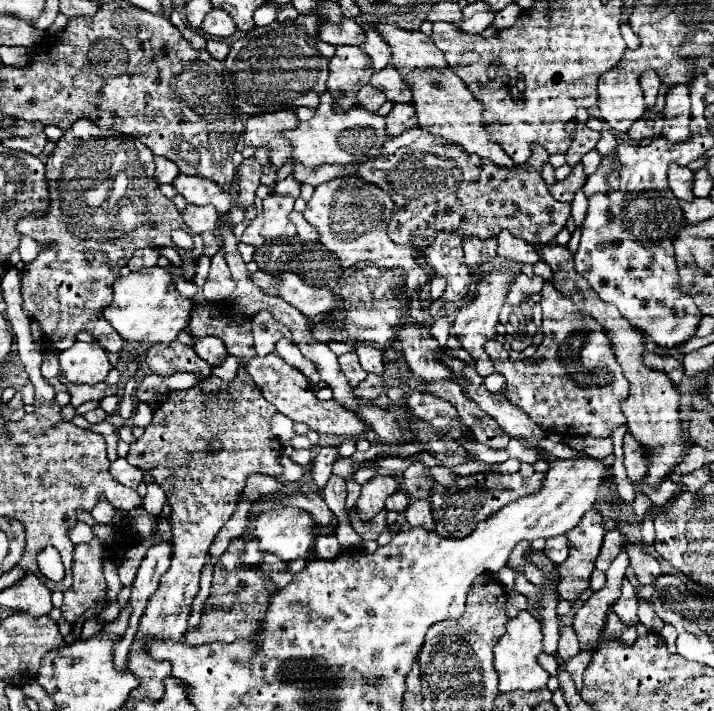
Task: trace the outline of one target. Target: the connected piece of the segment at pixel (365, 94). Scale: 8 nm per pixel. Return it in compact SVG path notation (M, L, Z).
M370 83L364 85L358 93L358 103L364 105L366 109L378 109L384 101L386 101L386 95L382 95L382 91Z

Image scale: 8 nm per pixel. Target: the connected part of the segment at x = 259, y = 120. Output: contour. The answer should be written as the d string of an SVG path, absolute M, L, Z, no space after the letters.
M276 113L254 115L246 121L244 129L244 145L262 147L268 145L272 149L270 161L274 167L282 167L290 157L290 141L284 135L286 121L278 121Z

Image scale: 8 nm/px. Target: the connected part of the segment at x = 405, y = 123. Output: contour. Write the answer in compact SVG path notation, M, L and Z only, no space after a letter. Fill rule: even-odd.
M414 103L394 105L392 113L386 117L388 135L400 135L410 127L418 127L418 119L416 119L416 113L414 113Z

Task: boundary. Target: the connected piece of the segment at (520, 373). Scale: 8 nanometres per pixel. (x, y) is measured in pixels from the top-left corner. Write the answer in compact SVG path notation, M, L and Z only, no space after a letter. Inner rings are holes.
M546 283L540 295L546 343L542 343L532 357L510 361L502 343L496 339L486 343L486 353L492 359L494 369L506 377L504 395L546 431L556 429L564 437L586 433L594 437L608 437L612 435L612 429L626 423L618 401L628 395L628 381L614 359L608 337L602 333L604 330L600 324L586 318L586 315L580 315L574 309L574 303L566 299L552 283ZM576 337L582 337L580 349L570 347L570 341Z

